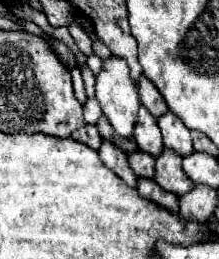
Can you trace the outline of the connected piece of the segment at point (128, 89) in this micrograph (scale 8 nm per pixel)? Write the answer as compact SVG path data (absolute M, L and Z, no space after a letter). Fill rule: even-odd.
M111 55L109 59L103 61L103 69L95 75L95 99L99 101L99 105L103 109L103 115L109 119L113 129L123 137L131 137L141 103L139 103L137 85L129 77L129 67L127 67L125 61L121 61L121 57Z

